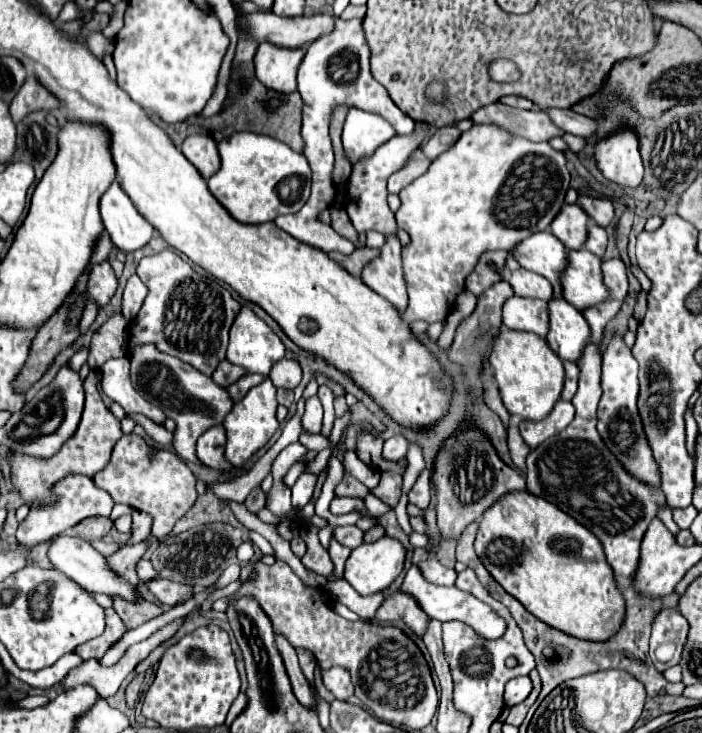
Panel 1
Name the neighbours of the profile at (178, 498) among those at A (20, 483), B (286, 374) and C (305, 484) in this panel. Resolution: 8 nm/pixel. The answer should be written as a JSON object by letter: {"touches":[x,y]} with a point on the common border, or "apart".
{"A":{"touches":[109,459]},"B":"apart","C":"apart"}

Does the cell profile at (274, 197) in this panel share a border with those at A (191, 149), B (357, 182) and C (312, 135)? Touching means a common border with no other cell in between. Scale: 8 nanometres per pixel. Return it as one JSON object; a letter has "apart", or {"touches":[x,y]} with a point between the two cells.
{"A":{"touches":[220,162]},"B":"apart","C":{"touches":[309,189]}}

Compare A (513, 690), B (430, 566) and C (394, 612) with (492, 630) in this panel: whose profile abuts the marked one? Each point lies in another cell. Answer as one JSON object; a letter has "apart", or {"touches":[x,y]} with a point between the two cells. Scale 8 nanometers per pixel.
{"A":"apart","B":{"touches":[429,581]},"C":{"touches":[416,603]}}

